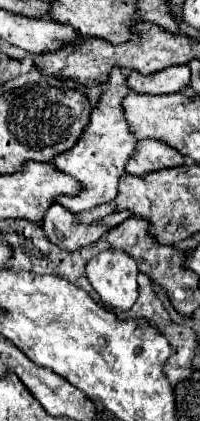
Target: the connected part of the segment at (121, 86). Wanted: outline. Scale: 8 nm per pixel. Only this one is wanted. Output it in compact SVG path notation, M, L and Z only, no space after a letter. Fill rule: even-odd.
M115 66L111 70L111 78L109 82L103 86L103 96L95 108L95 112L91 114L91 124L87 126L87 132L77 140L75 148L63 152L63 156L57 156L53 160L53 164L77 178L81 184L83 184L83 190L77 194L77 196L59 196L57 202L63 204L67 210L73 210L73 212L85 212L85 210L91 210L99 204L105 204L105 202L111 202L115 196L117 196L117 186L121 182L121 176L125 174L125 166L129 162L129 158L135 156L137 152L137 138L135 134L131 132L131 126L129 122L125 120L125 114L123 114L123 96L127 96L131 90L127 86L127 74L123 74L123 68Z

